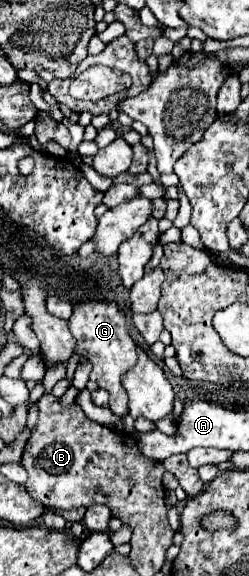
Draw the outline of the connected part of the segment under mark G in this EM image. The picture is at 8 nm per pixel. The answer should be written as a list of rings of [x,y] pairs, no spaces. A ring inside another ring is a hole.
[[[113,302],[79,304],[75,306],[73,316],[69,318],[69,328],[77,338],[77,354],[73,362],[79,356],[85,356],[93,364],[89,380],[95,380],[101,388],[109,392],[109,410],[117,416],[125,416],[129,412],[129,396],[121,384],[121,378],[137,364],[137,344],[129,334],[125,314]],[[117,350],[119,350],[119,356],[117,356]]]

